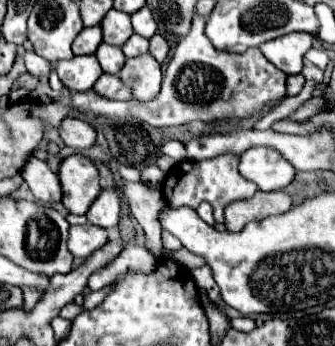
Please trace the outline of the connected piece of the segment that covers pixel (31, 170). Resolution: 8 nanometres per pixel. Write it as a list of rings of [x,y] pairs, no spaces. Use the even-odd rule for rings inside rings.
[[[29,157],[21,175],[27,181],[27,185],[33,191],[37,201],[43,201],[43,203],[59,203],[61,201],[63,191],[61,191],[59,177],[47,167],[47,163],[43,163],[35,157]]]

